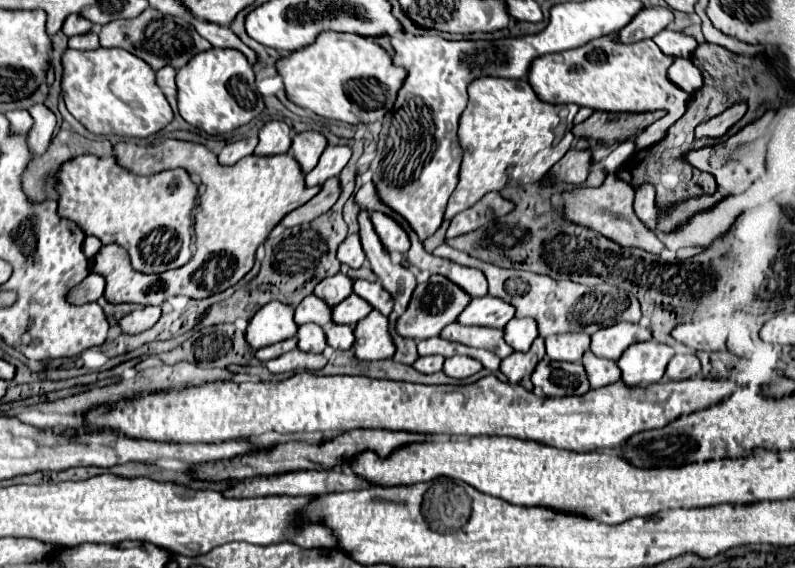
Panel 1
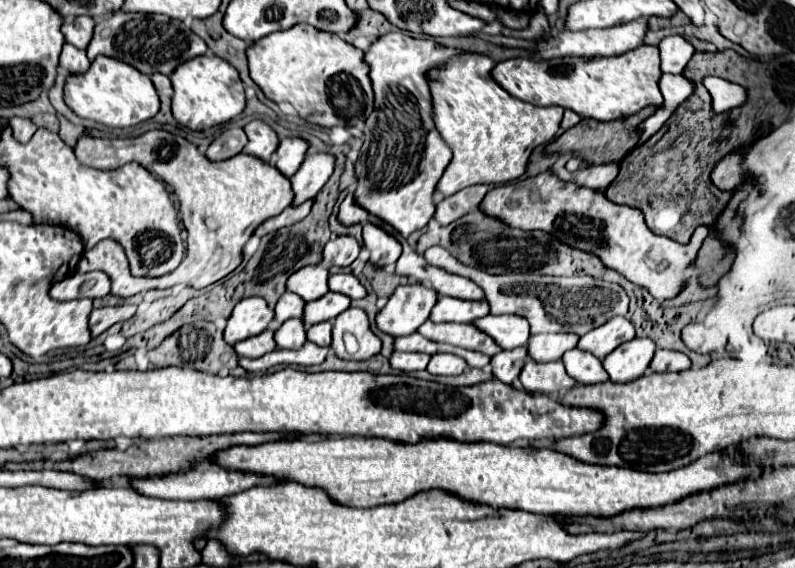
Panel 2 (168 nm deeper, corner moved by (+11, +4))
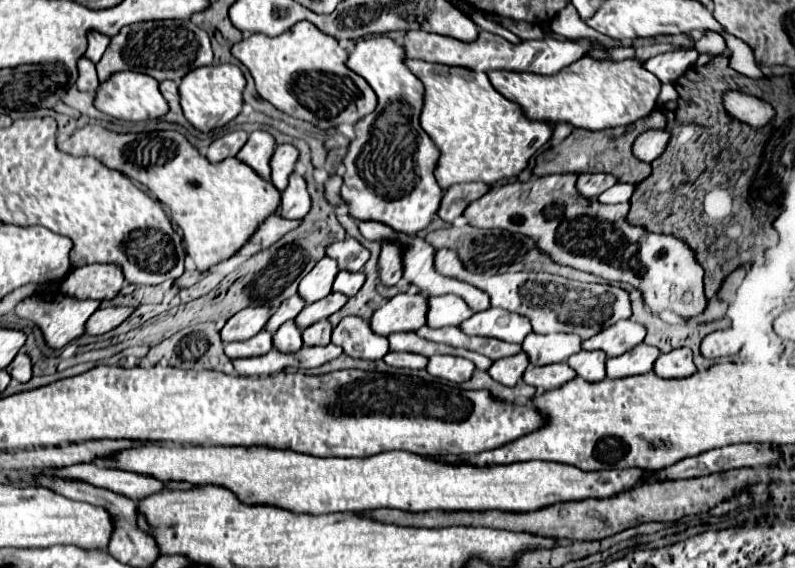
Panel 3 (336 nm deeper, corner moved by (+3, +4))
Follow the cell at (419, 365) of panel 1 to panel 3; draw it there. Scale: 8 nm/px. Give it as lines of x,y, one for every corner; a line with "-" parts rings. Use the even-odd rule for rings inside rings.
389,351
383,361
391,367
407,367
407,369
425,369
427,365
427,357
421,357
417,353
395,353

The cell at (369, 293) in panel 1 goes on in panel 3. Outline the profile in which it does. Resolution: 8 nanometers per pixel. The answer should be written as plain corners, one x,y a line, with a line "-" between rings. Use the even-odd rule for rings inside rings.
339,271
337,277
335,277
335,283
333,283
333,291
339,291
339,293
345,293
347,297
353,297
353,295
359,293
363,283
365,283
363,271
357,271
357,273

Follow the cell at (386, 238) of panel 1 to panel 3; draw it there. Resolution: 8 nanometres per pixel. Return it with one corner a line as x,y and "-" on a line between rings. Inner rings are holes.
383,243
381,257
379,257
379,277
381,283
393,287
403,277
403,249
397,243

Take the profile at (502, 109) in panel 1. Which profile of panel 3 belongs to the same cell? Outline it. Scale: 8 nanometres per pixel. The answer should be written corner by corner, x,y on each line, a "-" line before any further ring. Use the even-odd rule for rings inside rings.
407,61
405,67
409,67
425,87
419,123
425,133
433,137
441,153
433,175
443,191
455,183
495,183
515,177
527,167
531,155
551,137
553,125
523,117
519,105
493,91
487,73
425,61

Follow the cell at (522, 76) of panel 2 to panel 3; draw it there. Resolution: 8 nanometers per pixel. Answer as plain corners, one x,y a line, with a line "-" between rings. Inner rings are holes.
585,57
553,77
515,71
489,71
487,75
491,85
505,99
517,103
527,119
567,123
571,127
587,131
631,125
637,119
647,117
653,111
661,89
661,81
653,73
645,71
639,59
629,59
623,63
613,63
607,59
601,63

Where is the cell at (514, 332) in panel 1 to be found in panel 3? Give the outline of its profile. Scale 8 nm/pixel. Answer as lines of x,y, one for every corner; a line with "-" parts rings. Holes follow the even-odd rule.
489,307
485,311
475,313
473,317
465,319
465,323
459,325
461,331
467,335
481,335
481,337
495,337
503,339
507,343
521,343
527,333
531,333
529,319
521,315
513,315
511,311
501,311
495,307

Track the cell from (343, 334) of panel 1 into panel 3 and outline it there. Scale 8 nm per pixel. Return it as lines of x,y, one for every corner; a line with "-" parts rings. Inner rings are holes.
317,321
315,325
303,329
303,345
307,347
315,347
315,345
327,345
331,343
331,323
325,321

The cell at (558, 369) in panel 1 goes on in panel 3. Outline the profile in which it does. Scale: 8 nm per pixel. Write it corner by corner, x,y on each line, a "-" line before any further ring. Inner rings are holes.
553,363
549,367
527,367
523,381
539,391
549,391
571,381
577,373
567,363

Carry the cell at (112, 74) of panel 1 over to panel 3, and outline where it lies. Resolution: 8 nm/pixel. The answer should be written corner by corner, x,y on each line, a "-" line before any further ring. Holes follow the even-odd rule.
123,71
123,73
115,73
111,79
107,79
105,83
101,83
99,91
97,91
97,99
95,99
95,107
111,117
123,119
123,121
145,121
145,119
157,119
163,117
169,107
159,91
159,83
143,73
135,73
135,71

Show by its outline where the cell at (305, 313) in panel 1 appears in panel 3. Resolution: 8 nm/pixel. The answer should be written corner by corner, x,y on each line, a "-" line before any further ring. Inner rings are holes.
299,295
299,297
289,297
289,299
285,299
285,301
281,303
281,307
271,315
271,319
267,321
267,327
265,327
265,329
267,329
269,333
275,333
285,321
295,319
303,307
305,307
305,301
301,299
301,295

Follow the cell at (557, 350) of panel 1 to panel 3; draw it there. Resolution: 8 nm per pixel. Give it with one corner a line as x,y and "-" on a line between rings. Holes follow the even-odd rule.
529,333
521,343
531,365
549,365
567,361
573,353
581,351
581,337
569,333

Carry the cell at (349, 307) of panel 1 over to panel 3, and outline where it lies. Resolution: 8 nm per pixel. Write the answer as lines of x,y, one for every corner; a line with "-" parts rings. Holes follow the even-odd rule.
329,293
327,297
319,299
311,305
305,305
303,311
295,317
295,323
297,323
297,327
305,329
305,327
309,327
321,319
327,319
329,315
339,311
345,303
347,303
347,297
343,293

